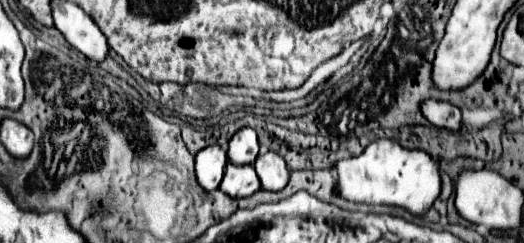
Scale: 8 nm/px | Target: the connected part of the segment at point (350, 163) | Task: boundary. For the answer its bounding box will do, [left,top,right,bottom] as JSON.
[336,140,440,214]

